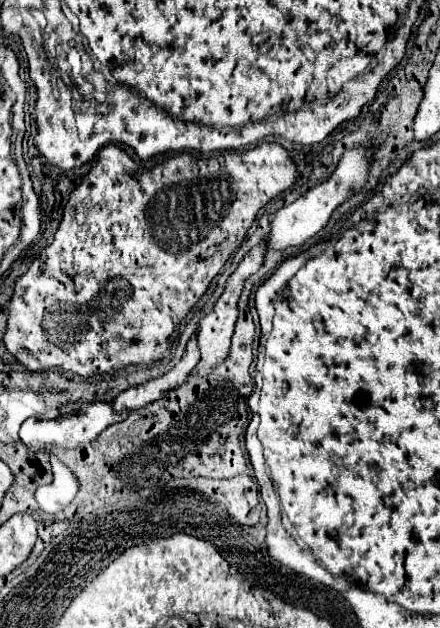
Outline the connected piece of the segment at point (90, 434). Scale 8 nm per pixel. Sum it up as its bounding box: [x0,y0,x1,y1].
[19,402,129,454]

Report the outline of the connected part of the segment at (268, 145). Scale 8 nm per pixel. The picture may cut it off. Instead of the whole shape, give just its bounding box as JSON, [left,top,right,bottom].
[3,142,295,378]

